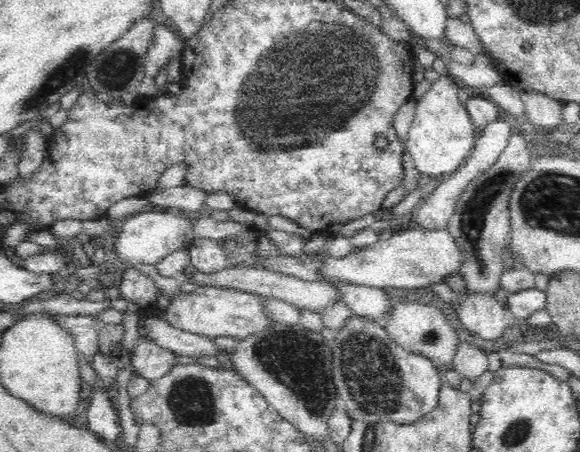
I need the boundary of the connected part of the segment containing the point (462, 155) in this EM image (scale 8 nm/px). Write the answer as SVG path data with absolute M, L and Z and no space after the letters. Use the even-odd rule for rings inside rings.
M445 75L432 85L432 90L416 103L417 110L406 144L416 169L426 180L452 177L472 154L479 133L467 109L458 100L459 83Z

